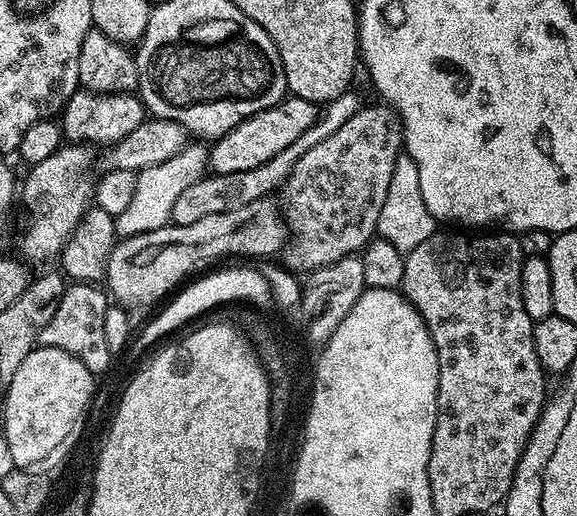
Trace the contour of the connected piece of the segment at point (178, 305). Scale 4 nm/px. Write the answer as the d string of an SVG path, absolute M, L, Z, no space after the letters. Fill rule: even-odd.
M233 264L230 266L233 266L230 270L221 270L222 268L214 269L212 272L198 277L196 280L190 281L184 288L178 289L168 299L167 305L169 307L158 318L151 319L142 328L141 335L139 335L139 330L136 337L132 339L131 350L134 350L137 354L141 354L148 346L154 345L153 347L156 347L162 340L168 339L170 337L168 334L172 330L179 329L184 322L189 322L192 318L199 317L201 313L205 314L206 312L212 311L213 309L209 302L216 302L219 308L224 307L227 302L233 302L232 304L252 304L262 308L268 307L273 302L273 296L269 291L268 282L257 268L249 264ZM249 266L252 266L252 268ZM160 338L165 339L160 340Z

